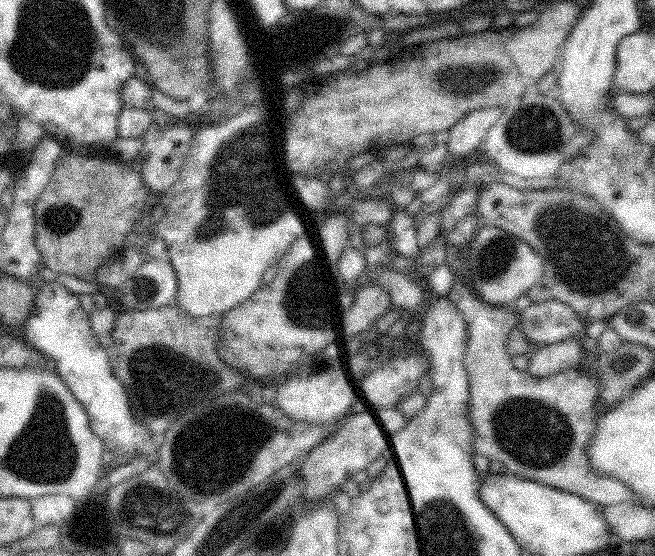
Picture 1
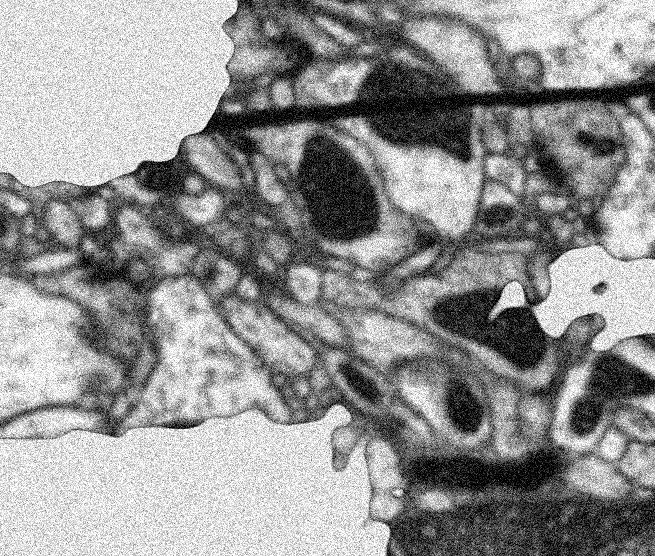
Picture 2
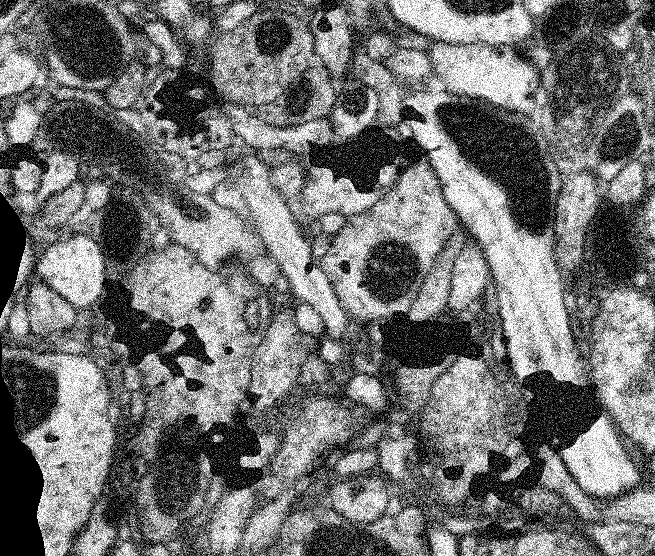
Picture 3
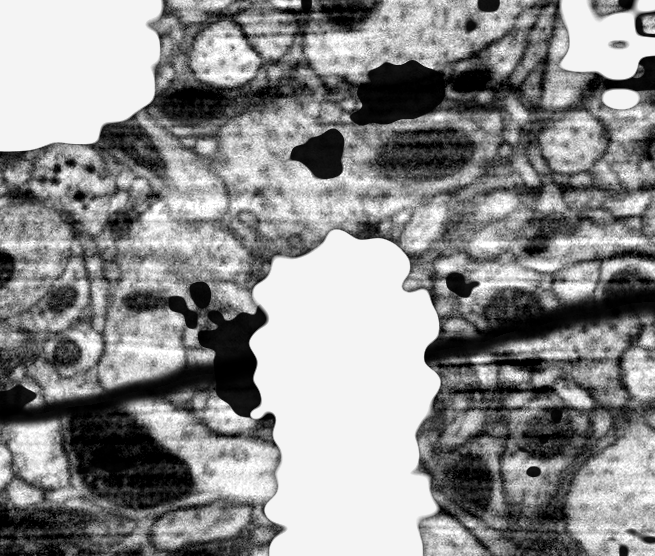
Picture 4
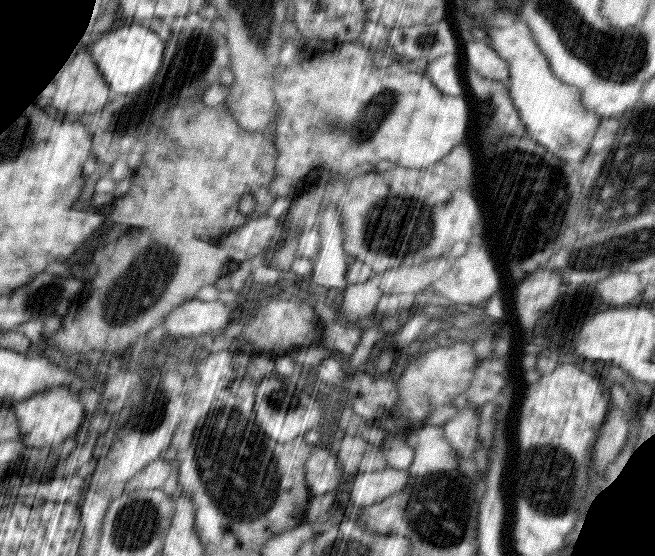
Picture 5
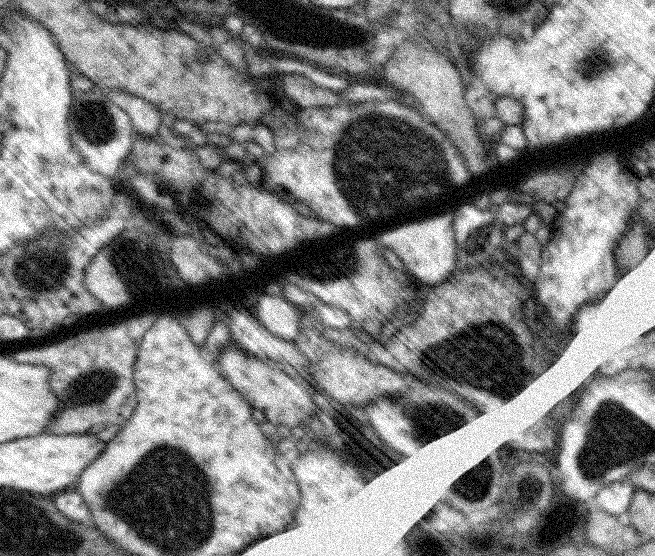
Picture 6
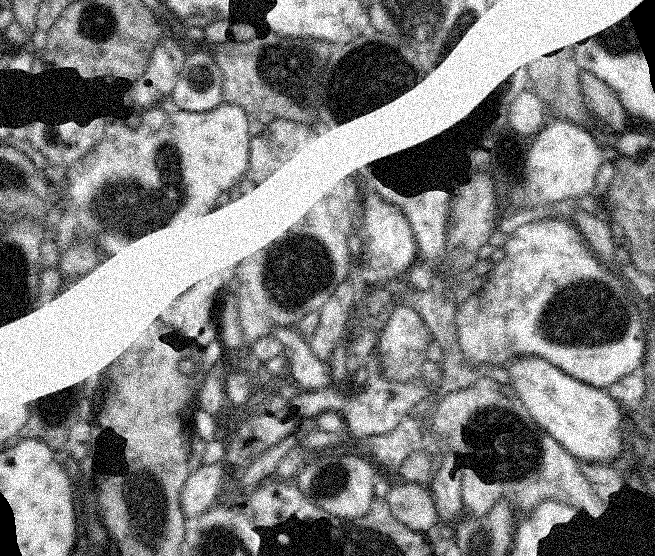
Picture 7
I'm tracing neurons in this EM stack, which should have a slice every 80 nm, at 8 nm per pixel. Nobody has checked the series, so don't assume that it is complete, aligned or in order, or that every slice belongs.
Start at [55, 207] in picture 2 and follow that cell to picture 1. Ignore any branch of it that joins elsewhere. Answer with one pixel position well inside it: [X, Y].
[565, 354]

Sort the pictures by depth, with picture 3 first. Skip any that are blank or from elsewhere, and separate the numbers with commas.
3, 4, 5, 7, 1, 6, 2

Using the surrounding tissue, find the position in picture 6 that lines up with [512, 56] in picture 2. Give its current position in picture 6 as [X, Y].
[490, 103]

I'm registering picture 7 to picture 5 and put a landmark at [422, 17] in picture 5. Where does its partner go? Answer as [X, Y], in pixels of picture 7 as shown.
[130, 69]

